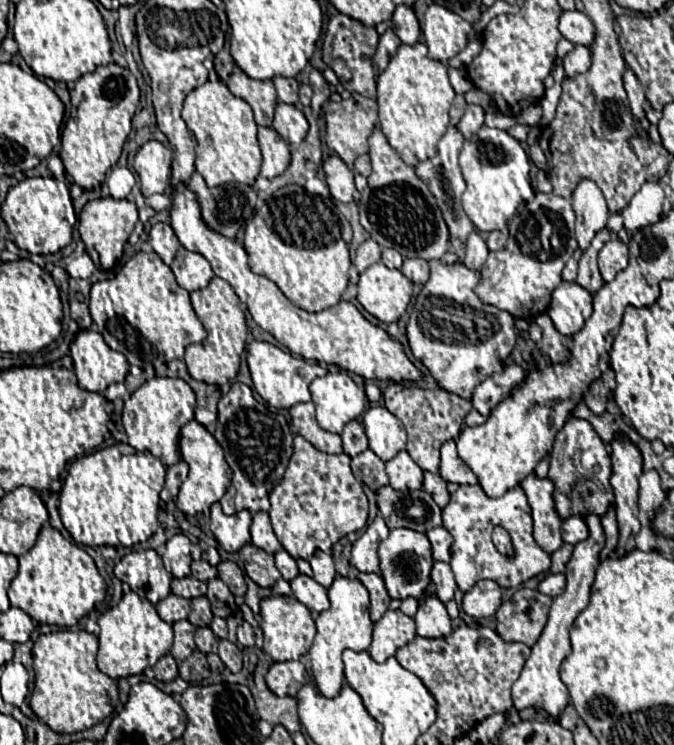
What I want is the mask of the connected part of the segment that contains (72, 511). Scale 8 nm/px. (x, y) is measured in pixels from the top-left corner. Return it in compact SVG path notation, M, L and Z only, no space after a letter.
M119 442L71 462L59 494L59 516L77 544L133 546L145 542L159 526L159 492L163 484L165 464L159 458Z

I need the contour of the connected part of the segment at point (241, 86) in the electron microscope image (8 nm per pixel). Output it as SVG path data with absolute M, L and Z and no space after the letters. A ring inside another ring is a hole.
M235 68L227 78L227 86L237 98L243 98L253 108L255 122L259 126L271 126L277 104L277 92L271 80L255 80Z

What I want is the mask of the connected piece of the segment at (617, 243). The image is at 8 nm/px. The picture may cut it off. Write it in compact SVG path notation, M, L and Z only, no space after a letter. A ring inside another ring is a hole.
M613 236L609 242L605 242L605 246L603 246L603 250L599 250L599 258L597 258L603 280L611 282L615 278L615 274L627 266L627 260L629 260L627 246L619 238Z

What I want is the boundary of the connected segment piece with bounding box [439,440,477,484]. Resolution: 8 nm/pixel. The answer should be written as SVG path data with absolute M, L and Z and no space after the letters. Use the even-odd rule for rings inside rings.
M449 440L449 442L445 442L441 446L441 468L439 468L439 474L447 482L455 482L455 484L477 484L477 476L457 456L453 440Z

